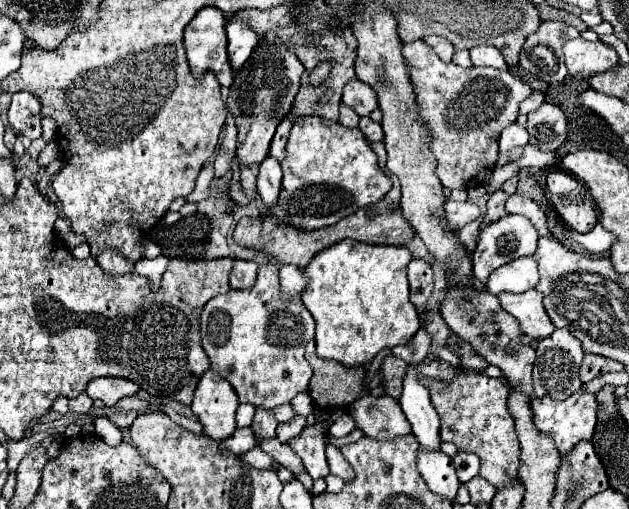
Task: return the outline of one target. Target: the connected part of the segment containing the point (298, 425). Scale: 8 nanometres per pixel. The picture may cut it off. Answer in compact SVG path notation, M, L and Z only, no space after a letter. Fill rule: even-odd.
M294 416L292 420L288 420L288 422L284 422L284 424L278 424L278 428L276 428L278 440L280 440L280 442L288 442L290 438L298 436L304 426L306 426L306 418L304 418L304 416Z

